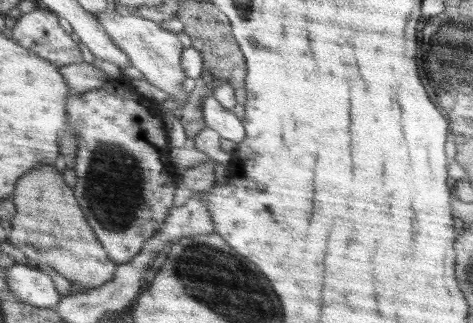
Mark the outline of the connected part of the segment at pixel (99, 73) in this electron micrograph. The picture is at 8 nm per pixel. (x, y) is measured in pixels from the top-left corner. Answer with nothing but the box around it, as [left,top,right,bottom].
[58,62,110,95]

